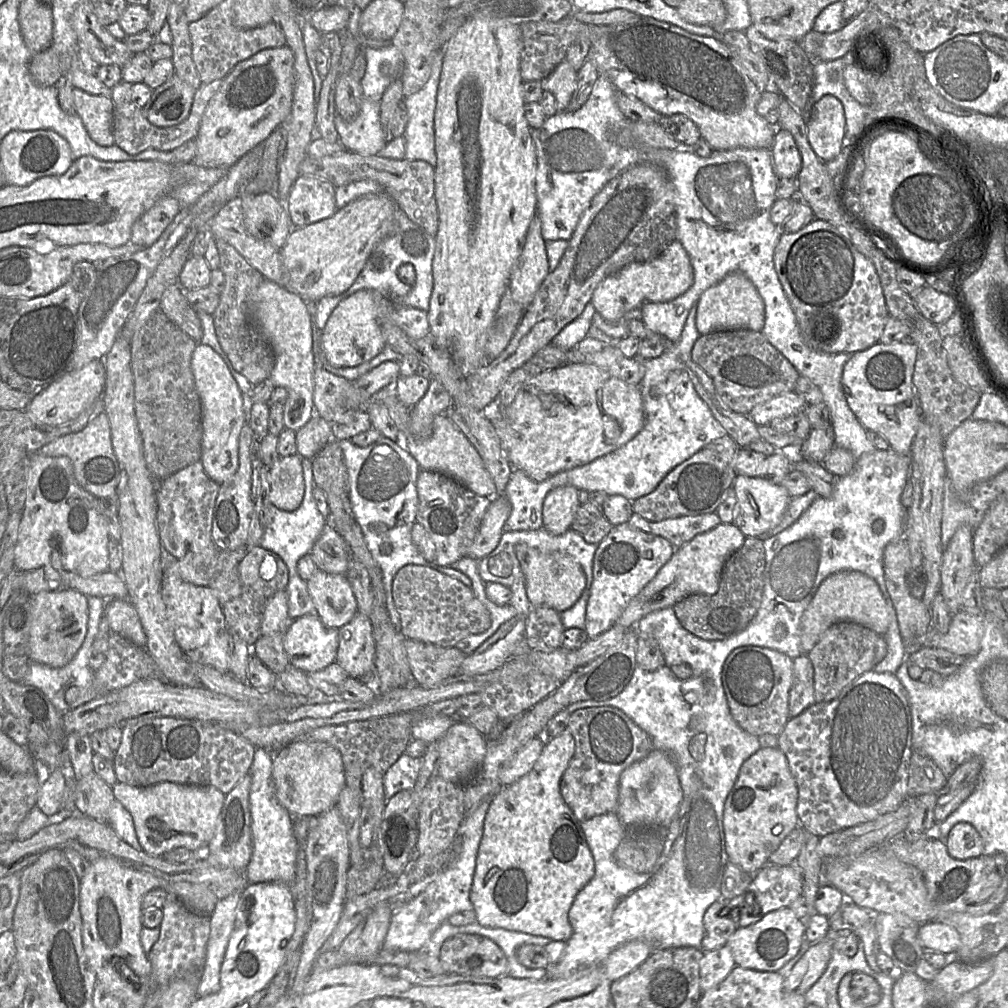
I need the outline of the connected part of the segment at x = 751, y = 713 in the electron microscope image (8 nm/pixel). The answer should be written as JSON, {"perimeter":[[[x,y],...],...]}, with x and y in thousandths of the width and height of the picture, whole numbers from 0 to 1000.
{"perimeter":[[[737,641],[728,644],[720,653],[715,668],[717,684],[727,713],[740,726],[754,731],[759,728],[772,730],[783,712],[783,690],[787,678],[787,654],[776,647],[753,642]]]}

